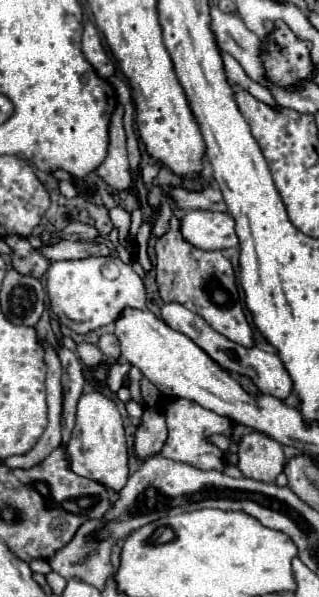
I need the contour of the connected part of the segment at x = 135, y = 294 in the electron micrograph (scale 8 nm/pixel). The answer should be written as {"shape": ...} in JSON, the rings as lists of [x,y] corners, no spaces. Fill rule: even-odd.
{"shape":[[[81,258],[81,260],[63,260],[53,262],[47,270],[47,292],[51,300],[51,312],[77,334],[87,334],[97,326],[115,324],[125,308],[145,308],[145,286],[143,280],[135,274],[135,270],[123,264],[119,258],[113,258],[119,274],[115,278],[107,278],[103,274],[103,266],[109,258]]]}

